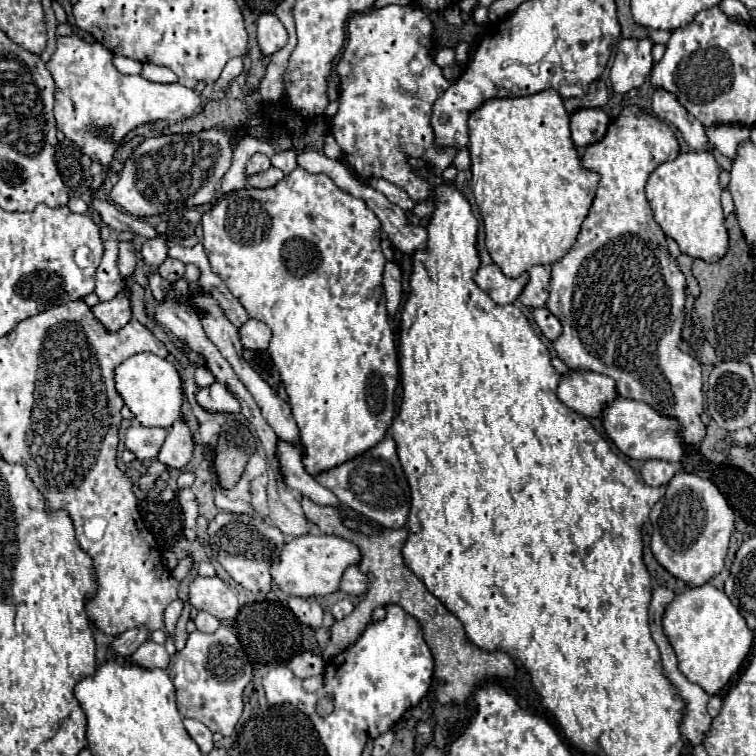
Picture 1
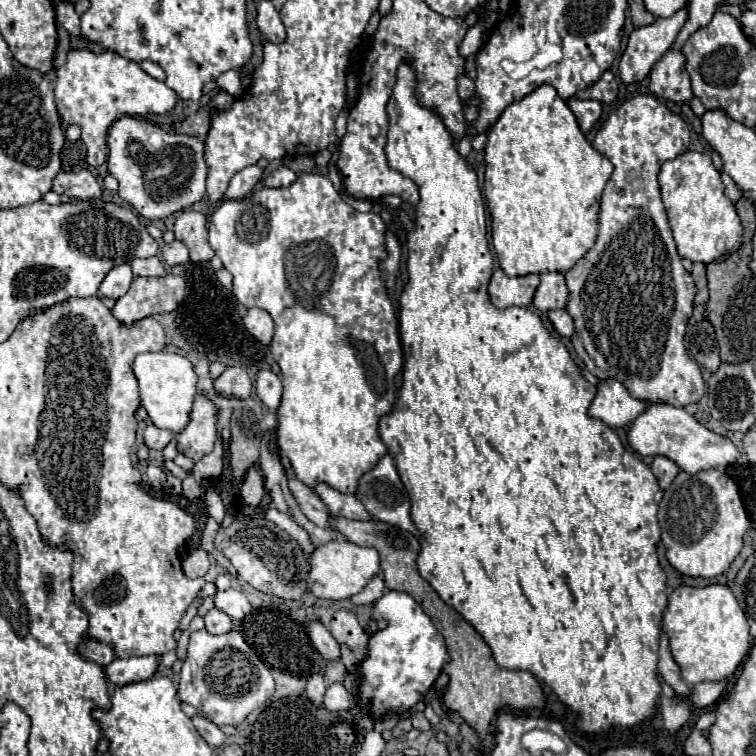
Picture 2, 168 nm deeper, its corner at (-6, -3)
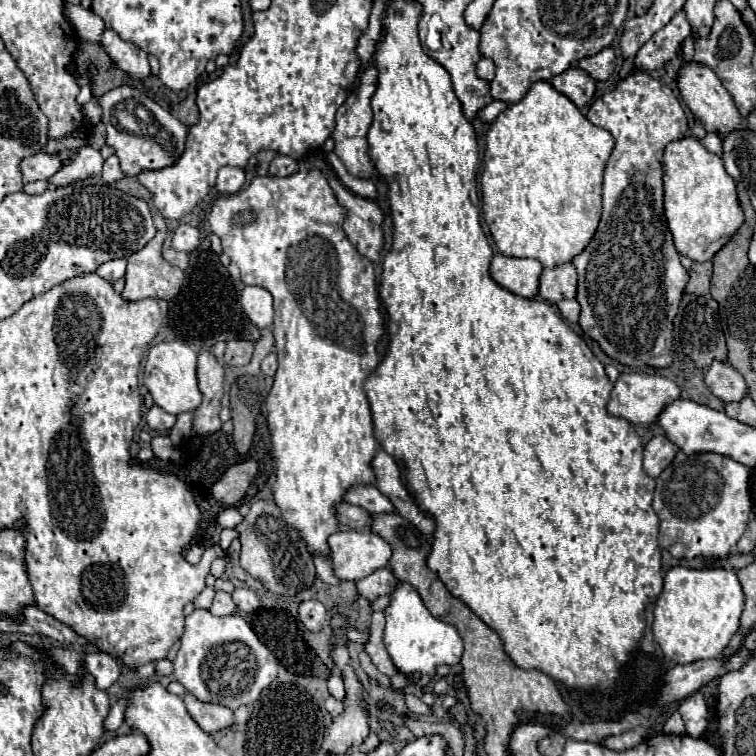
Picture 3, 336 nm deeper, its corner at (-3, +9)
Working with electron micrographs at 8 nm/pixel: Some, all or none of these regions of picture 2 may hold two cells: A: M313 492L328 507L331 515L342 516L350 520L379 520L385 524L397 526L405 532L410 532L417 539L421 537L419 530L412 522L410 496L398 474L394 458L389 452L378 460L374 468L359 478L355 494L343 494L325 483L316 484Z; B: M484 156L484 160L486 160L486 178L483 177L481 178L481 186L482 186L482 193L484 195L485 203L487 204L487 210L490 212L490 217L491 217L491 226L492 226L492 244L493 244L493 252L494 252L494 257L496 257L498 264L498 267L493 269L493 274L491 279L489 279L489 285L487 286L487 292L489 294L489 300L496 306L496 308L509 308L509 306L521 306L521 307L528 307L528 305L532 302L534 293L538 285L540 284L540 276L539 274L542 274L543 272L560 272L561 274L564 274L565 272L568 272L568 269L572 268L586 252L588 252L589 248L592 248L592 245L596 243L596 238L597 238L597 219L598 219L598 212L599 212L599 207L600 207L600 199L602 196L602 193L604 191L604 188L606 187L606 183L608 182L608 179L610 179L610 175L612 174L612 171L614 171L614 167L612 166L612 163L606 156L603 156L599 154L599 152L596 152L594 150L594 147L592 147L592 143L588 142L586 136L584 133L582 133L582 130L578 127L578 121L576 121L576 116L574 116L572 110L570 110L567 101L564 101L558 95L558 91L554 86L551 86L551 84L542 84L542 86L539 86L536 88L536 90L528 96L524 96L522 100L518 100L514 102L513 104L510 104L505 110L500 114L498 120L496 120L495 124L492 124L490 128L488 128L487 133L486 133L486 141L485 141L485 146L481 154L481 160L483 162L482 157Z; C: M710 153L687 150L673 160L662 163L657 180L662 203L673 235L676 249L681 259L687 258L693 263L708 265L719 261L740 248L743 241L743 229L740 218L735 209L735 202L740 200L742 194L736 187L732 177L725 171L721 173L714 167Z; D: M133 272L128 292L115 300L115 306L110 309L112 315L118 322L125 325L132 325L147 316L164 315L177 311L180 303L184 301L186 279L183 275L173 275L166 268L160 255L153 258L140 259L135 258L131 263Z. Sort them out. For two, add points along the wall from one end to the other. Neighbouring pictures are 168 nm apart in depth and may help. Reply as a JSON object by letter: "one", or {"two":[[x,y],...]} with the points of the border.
{"A":{"two":[[355,494],[355,497],[364,506],[364,509],[371,518]]},"B":{"two":[[498,267],[512,277],[526,273],[536,273],[538,275]]},"C":{"two":[[721,173],[719,175],[723,185],[723,193],[734,203]]},"D":{"two":[[168,272],[160,276],[132,277]]}}

